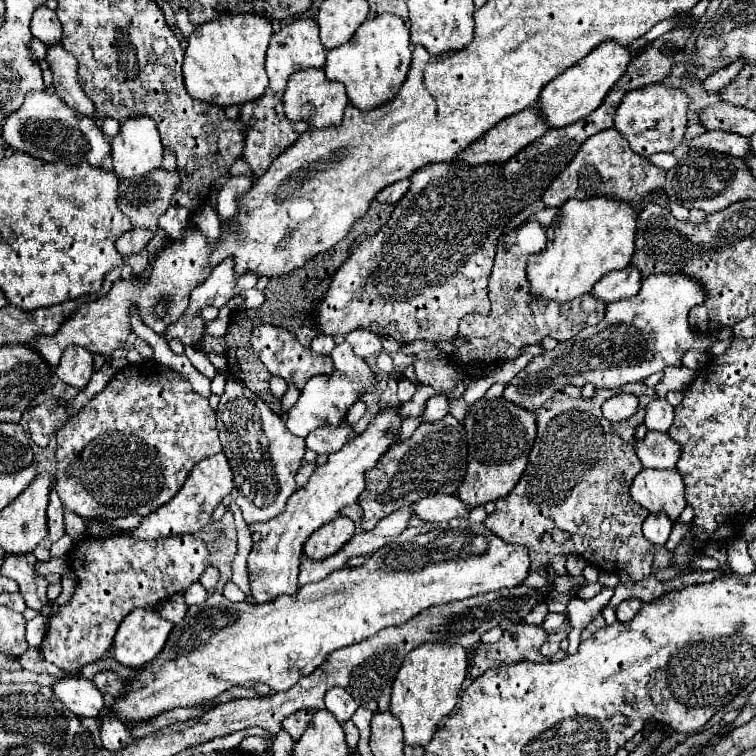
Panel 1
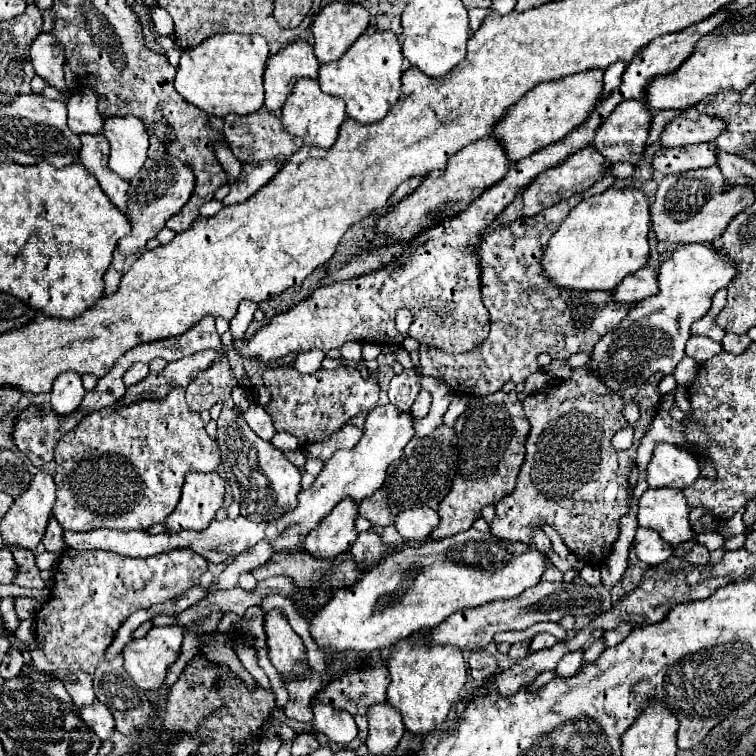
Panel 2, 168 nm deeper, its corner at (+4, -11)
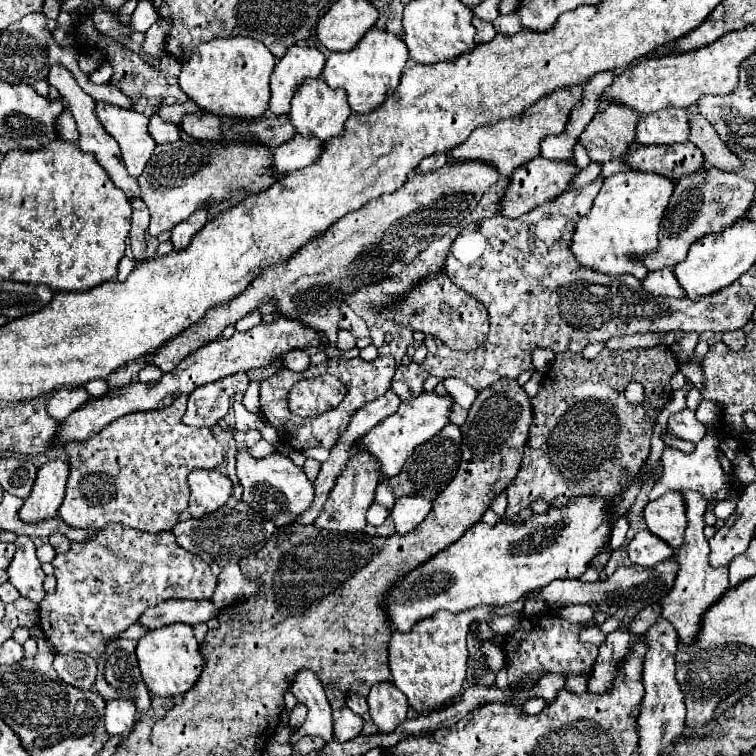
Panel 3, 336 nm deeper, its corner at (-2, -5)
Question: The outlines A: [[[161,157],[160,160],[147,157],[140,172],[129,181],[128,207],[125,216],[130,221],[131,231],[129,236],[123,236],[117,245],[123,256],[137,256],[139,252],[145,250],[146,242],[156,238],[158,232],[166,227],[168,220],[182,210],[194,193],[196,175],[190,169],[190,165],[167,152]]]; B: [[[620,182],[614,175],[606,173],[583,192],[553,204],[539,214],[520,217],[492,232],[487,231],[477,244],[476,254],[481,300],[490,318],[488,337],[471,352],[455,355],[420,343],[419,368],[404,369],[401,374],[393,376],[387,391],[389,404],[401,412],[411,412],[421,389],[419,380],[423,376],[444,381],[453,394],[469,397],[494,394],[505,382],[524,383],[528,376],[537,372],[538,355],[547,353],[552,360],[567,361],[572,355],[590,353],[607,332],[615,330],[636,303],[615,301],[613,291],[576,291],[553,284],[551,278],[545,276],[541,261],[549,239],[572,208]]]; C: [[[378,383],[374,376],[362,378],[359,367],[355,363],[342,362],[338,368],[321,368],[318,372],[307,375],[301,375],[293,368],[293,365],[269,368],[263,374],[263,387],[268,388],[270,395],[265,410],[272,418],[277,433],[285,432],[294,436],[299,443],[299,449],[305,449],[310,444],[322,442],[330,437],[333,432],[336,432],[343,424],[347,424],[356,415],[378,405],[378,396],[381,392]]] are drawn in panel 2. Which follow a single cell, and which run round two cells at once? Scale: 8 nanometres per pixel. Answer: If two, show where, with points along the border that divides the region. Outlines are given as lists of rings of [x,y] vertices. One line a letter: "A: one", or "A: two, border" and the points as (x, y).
A: one
B: one
C: one

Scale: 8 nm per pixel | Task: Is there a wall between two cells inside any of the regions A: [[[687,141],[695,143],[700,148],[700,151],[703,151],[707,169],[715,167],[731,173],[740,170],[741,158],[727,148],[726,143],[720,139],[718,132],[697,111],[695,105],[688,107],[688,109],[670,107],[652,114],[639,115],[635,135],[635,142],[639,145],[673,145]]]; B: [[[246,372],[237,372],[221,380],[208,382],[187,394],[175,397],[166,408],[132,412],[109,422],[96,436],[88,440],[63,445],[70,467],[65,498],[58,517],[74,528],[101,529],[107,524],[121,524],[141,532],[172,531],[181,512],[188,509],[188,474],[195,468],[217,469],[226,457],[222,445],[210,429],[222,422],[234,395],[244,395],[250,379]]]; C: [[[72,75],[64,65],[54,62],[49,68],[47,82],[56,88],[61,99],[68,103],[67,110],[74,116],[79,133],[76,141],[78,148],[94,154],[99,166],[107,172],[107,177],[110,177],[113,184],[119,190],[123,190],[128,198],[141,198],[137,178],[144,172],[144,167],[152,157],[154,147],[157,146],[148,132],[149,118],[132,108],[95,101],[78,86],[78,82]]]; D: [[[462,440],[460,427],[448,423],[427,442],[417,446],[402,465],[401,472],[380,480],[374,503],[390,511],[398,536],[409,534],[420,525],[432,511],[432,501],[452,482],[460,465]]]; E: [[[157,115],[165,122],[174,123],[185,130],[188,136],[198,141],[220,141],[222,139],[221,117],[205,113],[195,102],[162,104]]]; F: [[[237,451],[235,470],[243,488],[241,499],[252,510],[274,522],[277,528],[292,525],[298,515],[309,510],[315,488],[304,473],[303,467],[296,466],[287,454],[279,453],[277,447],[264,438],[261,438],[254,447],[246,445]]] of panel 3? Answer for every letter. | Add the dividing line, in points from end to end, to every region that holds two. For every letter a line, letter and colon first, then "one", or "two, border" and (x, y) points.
A: two, border (688, 109), (688, 118), (690, 120), (689, 140)
B: two, border (189, 395), (182, 419), (190, 425), (209, 427)
C: two, border (95, 101), (94, 113), (98, 121), (117, 144), (126, 171), (136, 179)
D: two, border (431, 501), (421, 495), (404, 495), (393, 504), (390, 511)
E: two, border (205, 113), (187, 114), (182, 119), (181, 124)
F: two, border (251, 447), (250, 452), (256, 458), (267, 455), (277, 449)

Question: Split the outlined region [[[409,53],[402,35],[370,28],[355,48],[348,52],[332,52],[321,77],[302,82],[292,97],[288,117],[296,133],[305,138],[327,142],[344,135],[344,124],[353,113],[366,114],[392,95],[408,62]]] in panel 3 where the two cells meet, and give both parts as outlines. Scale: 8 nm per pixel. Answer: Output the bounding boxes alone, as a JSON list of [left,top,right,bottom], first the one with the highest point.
[[321,27,408,114],[288,77,353,143]]

